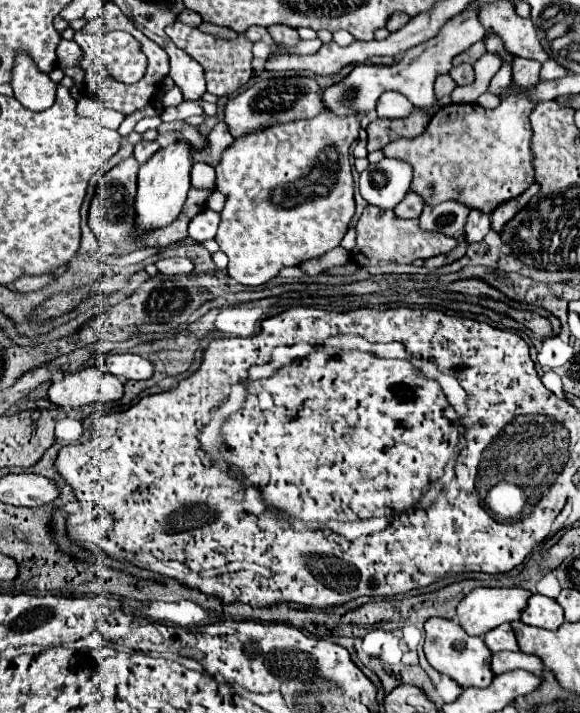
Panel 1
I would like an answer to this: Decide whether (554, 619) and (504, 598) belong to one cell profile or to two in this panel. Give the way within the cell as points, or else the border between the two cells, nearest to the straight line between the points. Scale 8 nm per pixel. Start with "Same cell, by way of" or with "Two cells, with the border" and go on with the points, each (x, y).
Two cells, with the border (520, 620), (521, 613), (527, 608), (528, 600), (531, 598), (531, 595), (533, 593)

